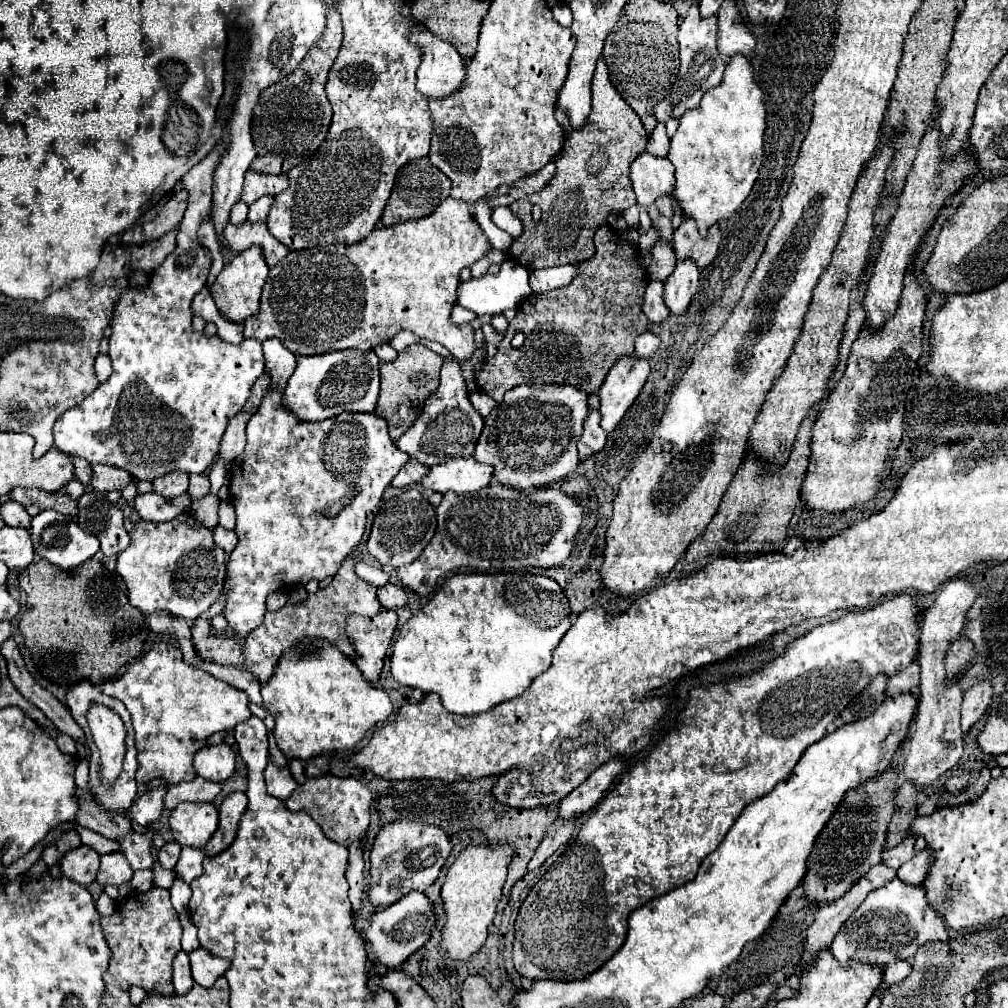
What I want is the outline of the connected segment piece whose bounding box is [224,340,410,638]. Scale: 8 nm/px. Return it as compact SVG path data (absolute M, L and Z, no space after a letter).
M280 340L264 342L264 372L270 374L272 386L246 426L248 440L244 452L230 464L230 498L236 510L234 532L238 536L238 546L234 548L234 558L228 562L228 602L224 614L240 638L262 624L266 614L266 596L270 592L288 590L296 582L306 584L314 578L324 580L338 572L342 560L358 546L368 514L380 502L392 478L410 460L406 452L400 452L394 446L386 420L376 414L342 412L322 422L298 420L282 404L282 392L294 368L296 356L286 350Z

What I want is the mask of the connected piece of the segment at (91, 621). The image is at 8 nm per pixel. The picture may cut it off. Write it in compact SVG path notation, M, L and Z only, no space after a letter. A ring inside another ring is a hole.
M90 558L68 572L46 560L38 560L20 572L18 582L26 592L26 612L20 620L20 632L24 636L26 648L30 650L32 662L46 680L68 688L78 684L78 680L90 680L92 684L100 686L122 666L140 656L148 638L146 618L142 612L130 606L122 578L118 574L110 574L96 558Z

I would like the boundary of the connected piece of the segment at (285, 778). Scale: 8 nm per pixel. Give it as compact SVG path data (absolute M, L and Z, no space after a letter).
M272 762L264 770L264 778L268 784L268 794L272 794L280 800L286 800L298 786L288 768L278 768Z

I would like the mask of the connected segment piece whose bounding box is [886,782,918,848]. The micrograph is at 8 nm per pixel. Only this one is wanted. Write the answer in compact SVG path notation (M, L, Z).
M904 782L894 798L894 816L890 820L890 828L888 828L888 836L886 836L886 848L896 846L898 842L902 842L904 830L908 830L908 826L912 824L914 816L916 816L916 796L918 790L914 790L914 786L910 782Z

